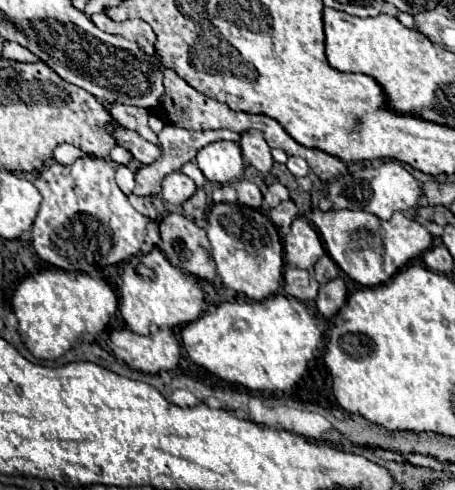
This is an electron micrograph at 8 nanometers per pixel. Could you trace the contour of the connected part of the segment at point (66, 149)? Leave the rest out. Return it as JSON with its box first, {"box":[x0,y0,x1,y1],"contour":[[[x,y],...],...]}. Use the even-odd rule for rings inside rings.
{"box":[54,144,84,164],"contour":[[[62,144],[60,146],[60,154],[58,154],[58,150],[54,152],[54,158],[60,162],[60,164],[72,164],[76,158],[80,158],[80,156],[84,156],[84,152],[80,152],[80,150],[76,150],[76,146],[72,146],[72,144]]]}

